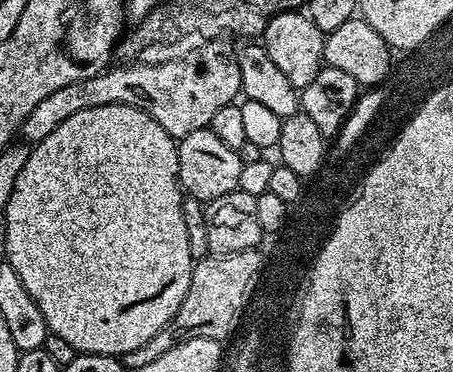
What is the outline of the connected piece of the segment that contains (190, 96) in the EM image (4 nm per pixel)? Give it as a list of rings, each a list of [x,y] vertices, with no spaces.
[[[226,39],[207,40],[203,44],[206,46],[198,53],[198,61],[162,61],[159,65],[122,63],[117,67],[107,67],[83,81],[68,83],[68,87],[60,87],[60,91],[47,95],[34,108],[32,115],[24,119],[20,130],[21,140],[26,143],[43,141],[52,135],[56,127],[60,127],[60,123],[64,123],[64,119],[68,119],[68,115],[76,115],[76,111],[84,111],[88,107],[105,105],[131,105],[142,109],[175,139],[210,127],[216,111],[235,104],[242,92],[239,54],[236,49],[234,53],[229,43]]]

